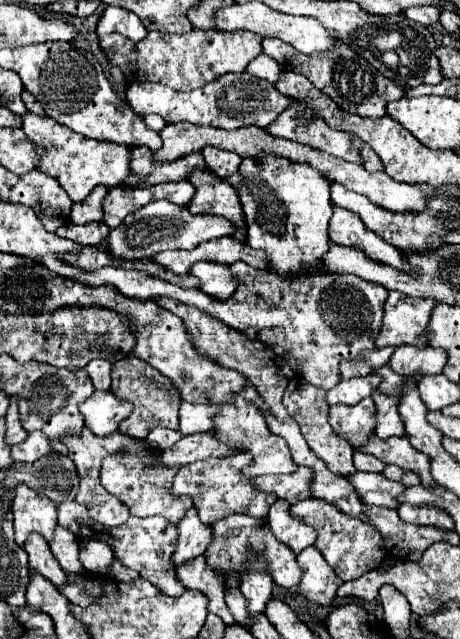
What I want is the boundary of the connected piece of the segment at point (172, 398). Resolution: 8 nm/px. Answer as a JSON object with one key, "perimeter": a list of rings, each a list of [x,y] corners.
{"perimeter":[[[139,369],[137,373],[125,373],[125,375],[113,375],[111,371],[111,393],[117,395],[119,399],[125,399],[129,403],[133,403],[133,413],[129,415],[129,419],[125,419],[125,423],[121,423],[119,433],[127,435],[127,437],[135,437],[135,439],[145,439],[147,433],[155,427],[167,427],[167,429],[179,429],[179,417],[177,417],[177,409],[181,403],[181,397],[177,393],[177,389],[173,387],[173,383],[163,377],[161,373],[151,375],[155,371],[147,371],[147,369]]]}

